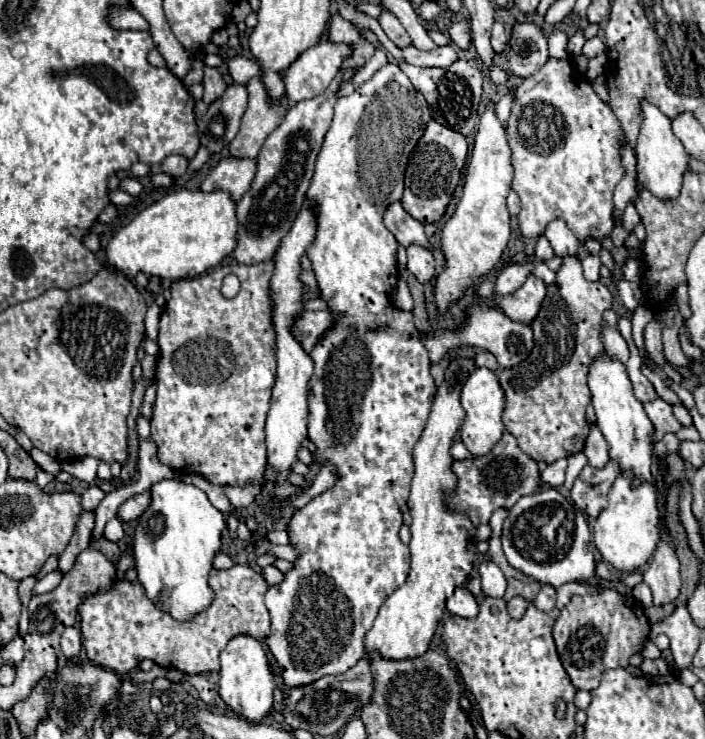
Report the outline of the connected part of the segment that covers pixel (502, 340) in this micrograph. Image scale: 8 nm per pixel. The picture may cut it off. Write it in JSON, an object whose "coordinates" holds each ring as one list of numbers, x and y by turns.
{"coordinates":[[485,303,481,305,473,305,469,309,469,321,467,325,453,333,453,331,439,331,437,335,433,335,431,339,421,335,423,337,423,343,427,345,427,351,429,351,429,359,431,363,439,363,441,357,453,349,453,347,459,347,459,345,473,345,473,347,481,347,489,353,495,355,497,363,501,369,509,369,509,367,515,367,519,365,521,361,525,361,525,357,529,357,529,353,533,351,533,331,529,325,519,325,515,321,511,321,501,309,493,309,493,307,487,307]]}

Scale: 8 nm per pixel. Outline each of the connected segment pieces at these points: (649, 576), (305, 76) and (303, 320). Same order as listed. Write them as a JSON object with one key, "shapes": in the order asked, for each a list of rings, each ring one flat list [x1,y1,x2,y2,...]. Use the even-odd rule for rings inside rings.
{"shapes":[[[665,535,661,537,649,567,643,571,643,581,653,591,653,605,673,603,679,595,679,561,675,551,667,545]],[[327,39,301,53,285,71,285,85,291,103,299,103,323,93,337,75,347,53,351,53,347,45,331,45]],[[303,311,295,317,295,323,291,325,291,333,299,341,301,349,305,353,309,353,313,349,315,341,319,341,319,333,323,333,323,329,327,329,327,325,331,325,331,313]]]}

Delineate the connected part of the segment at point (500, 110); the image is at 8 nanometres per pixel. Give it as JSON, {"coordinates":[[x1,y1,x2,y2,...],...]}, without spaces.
{"coordinates":[[507,93,507,95,503,95,501,97,501,101,497,103,497,117,499,117,499,123,503,125,503,127,507,127,507,121,509,121,509,111,511,111,511,101,513,101,513,95,511,93]]}

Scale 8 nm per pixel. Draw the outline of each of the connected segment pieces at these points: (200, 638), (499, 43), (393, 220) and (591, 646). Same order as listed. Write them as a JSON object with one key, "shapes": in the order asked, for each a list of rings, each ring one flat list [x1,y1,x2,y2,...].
{"shapes":[[[247,565,231,569,211,569,209,587,215,593,213,603,189,621,179,623,147,595,135,579,115,579,103,593,87,595,79,605,83,649,93,663,113,669,119,675,135,669,143,659,151,659,159,667,179,669,189,675,219,671,219,653,237,635,251,635,259,641,271,633,271,615,263,603,269,589,263,575]],[[495,21,495,23,493,23,493,31,491,31,491,45,493,45,493,49,495,49,497,53,503,53,505,47,507,47,507,43,509,43,509,33,505,31,503,23]],[[399,201,391,203,383,215,383,223,385,227,393,233,393,237,403,245,411,245,411,243,417,243,417,245,423,245,427,249,431,249,425,233,423,233,423,225,419,221,415,221,403,207]],[[601,587,599,593,591,593,587,597,573,597,563,609,561,615,557,617,555,625,553,625,553,639,557,645,557,653,559,659,565,667,565,671,571,677,571,683,577,689,583,691,591,691,599,685,601,681,601,673,605,669,615,669,615,667,627,667,631,655,641,653,645,647,645,641,649,639,649,619,643,613,643,605,639,601,635,601,633,597,625,597,621,593,617,593,615,589,607,589]]]}

